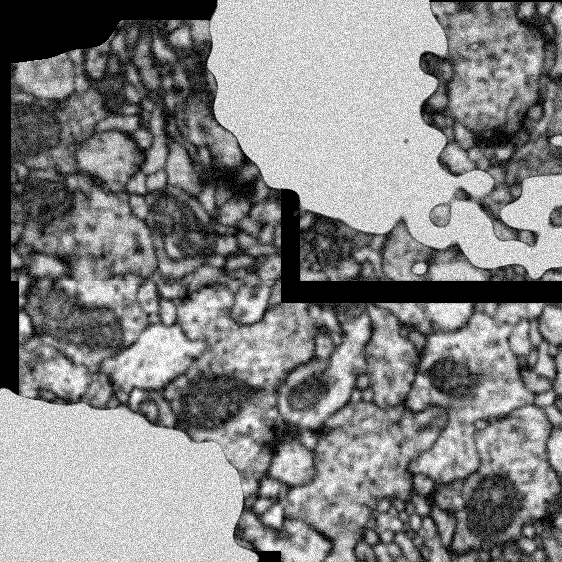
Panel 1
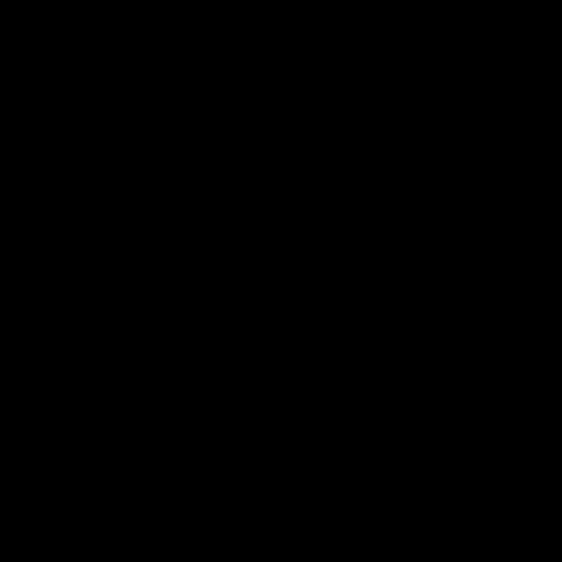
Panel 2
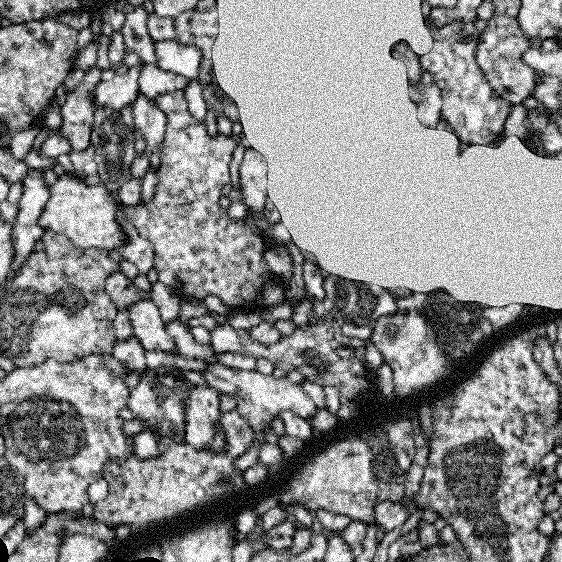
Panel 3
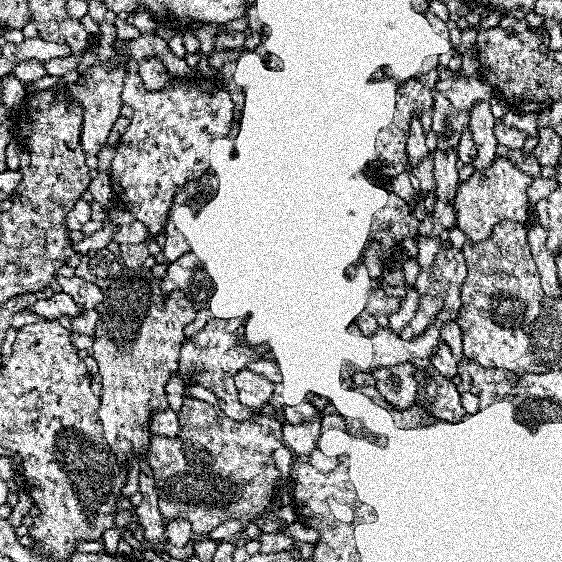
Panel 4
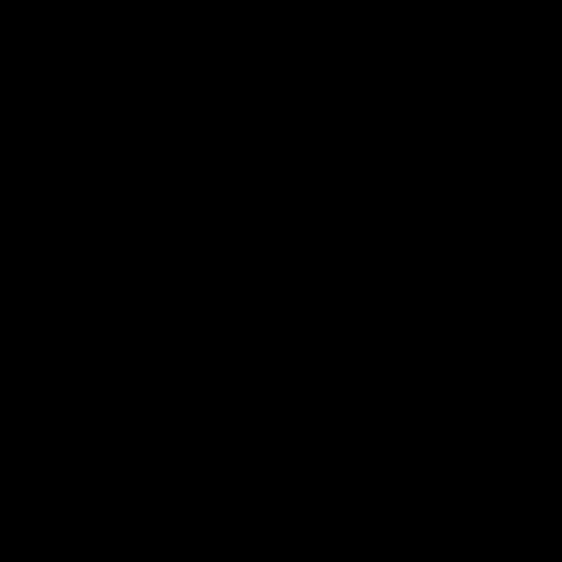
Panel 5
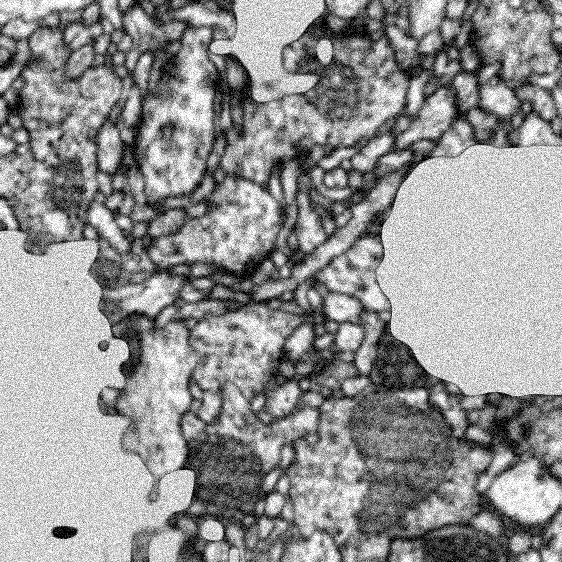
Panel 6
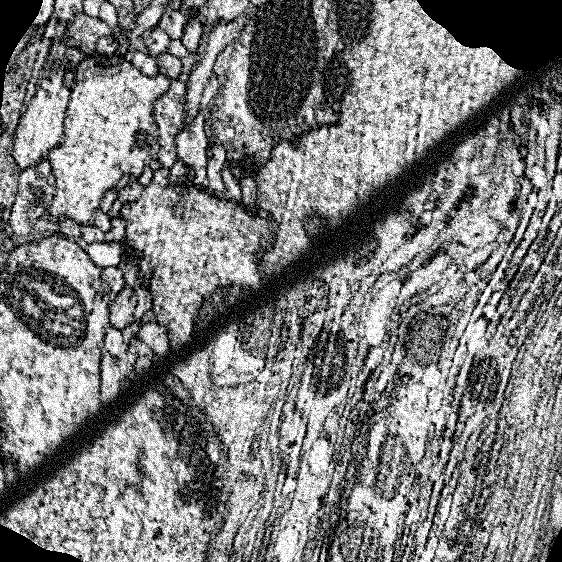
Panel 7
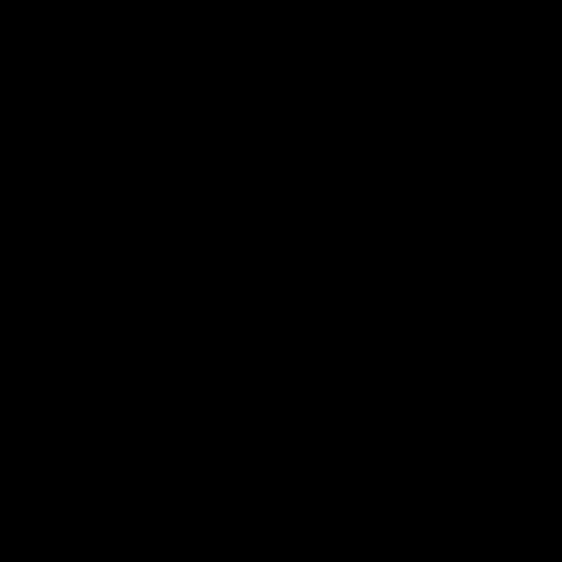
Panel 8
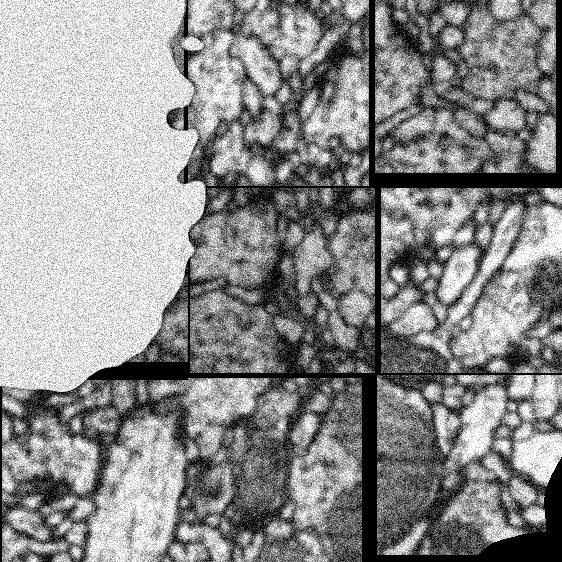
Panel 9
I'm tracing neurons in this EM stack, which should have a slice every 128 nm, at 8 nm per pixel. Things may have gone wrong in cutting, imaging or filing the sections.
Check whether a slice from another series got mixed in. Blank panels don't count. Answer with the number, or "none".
7

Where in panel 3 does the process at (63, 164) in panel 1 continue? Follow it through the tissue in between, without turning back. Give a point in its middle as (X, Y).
(33, 559)

